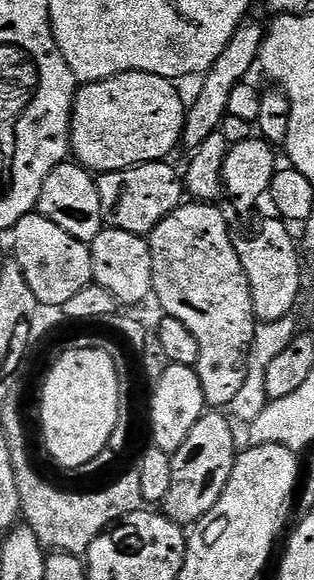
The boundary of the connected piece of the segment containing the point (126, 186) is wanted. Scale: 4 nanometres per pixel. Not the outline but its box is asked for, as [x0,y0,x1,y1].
[97,162,184,236]

